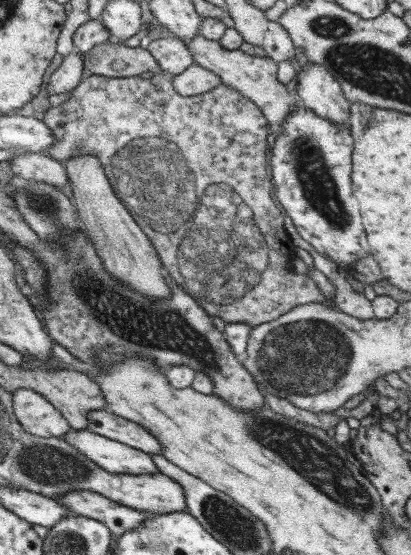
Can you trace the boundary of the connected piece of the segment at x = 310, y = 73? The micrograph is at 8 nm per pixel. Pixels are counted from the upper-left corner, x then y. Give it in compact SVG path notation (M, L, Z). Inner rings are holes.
M303 61L301 70L294 78L294 90L303 108L335 122L337 126L349 125L349 103L344 99L339 83L323 66Z

